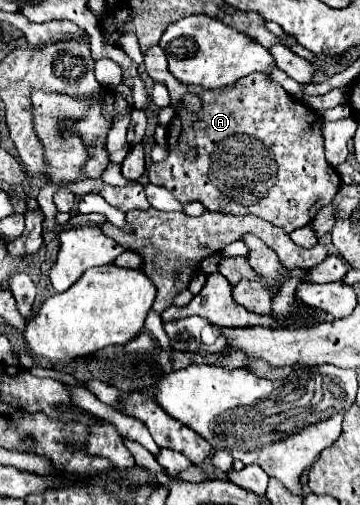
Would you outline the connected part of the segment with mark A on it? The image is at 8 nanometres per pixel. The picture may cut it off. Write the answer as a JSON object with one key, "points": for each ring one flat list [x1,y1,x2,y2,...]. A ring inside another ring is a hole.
{"points":[[159,46,149,48,149,52,145,54,145,68,155,82,167,86,171,94,171,106,175,110,175,116,167,126,169,156,159,164,151,164,147,172,151,184,167,188,173,194,173,198,177,198,181,204,197,200,209,212,233,216,255,214,283,228,287,234,301,226,307,226,317,214,317,210,333,200,341,186,341,178,337,176,337,170,325,160,321,134,323,118,313,108,305,106,301,100,289,96,281,88,281,84,271,80,267,74,249,74,241,78,233,88,229,88,229,92,205,92,205,88,185,88,185,84,169,76,165,54],[185,94,195,94,201,98,203,106,199,112,189,112,183,108,181,100],[193,146,199,150,199,156,195,162,187,162,185,152]]}

